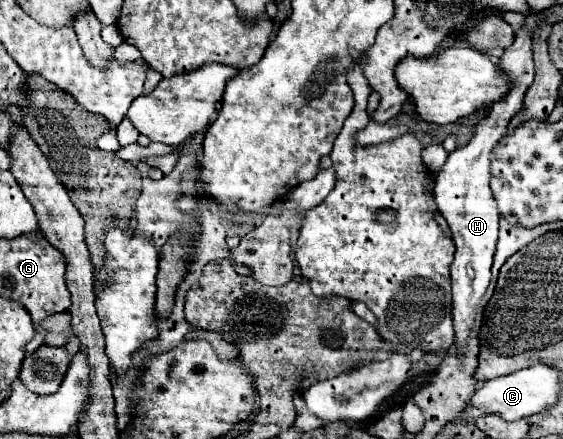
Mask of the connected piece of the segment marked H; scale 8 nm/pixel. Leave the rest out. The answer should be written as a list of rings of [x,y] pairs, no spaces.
[[[522,26],[516,32],[514,44],[498,60],[502,72],[506,72],[510,80],[514,80],[514,88],[510,88],[510,96],[486,108],[486,116],[476,124],[472,140],[464,148],[456,148],[454,152],[448,154],[446,164],[440,168],[434,186],[434,200],[438,204],[440,214],[446,218],[450,226],[452,240],[456,242],[456,256],[450,272],[452,272],[452,304],[454,304],[452,316],[454,316],[456,344],[460,348],[466,346],[474,320],[474,310],[478,306],[478,300],[484,296],[488,288],[492,256],[498,240],[500,214],[490,190],[490,152],[494,144],[506,134],[510,120],[522,110],[524,94],[534,80],[534,62],[532,62],[530,46],[532,46],[532,34]]]

